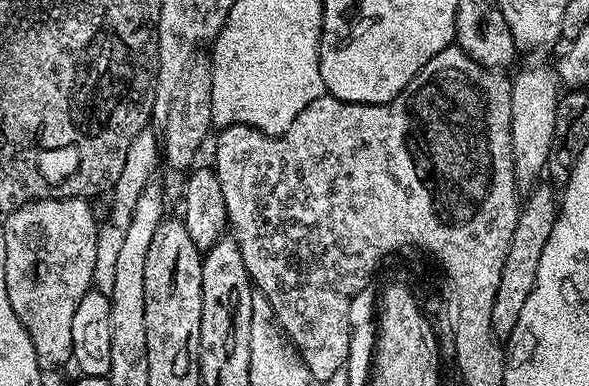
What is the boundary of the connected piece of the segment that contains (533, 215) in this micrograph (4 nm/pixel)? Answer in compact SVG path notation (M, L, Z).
M546 182L535 185L527 193L517 218L515 233L512 234L512 243L508 248L508 255L504 260L503 273L500 274L500 283L496 290L496 299L492 306L492 330L495 339L507 341L516 321L520 318L529 294L535 288L536 271L539 269L540 255L543 254L544 243L552 232L555 218L558 216L558 198L555 189Z

